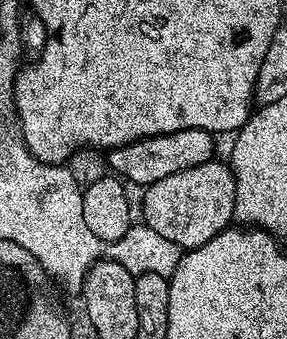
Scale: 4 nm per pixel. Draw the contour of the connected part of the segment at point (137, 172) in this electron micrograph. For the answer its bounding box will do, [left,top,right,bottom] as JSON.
[107,129,217,187]

